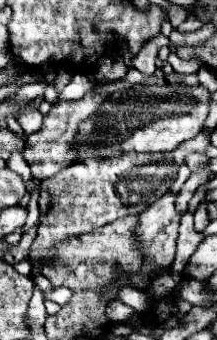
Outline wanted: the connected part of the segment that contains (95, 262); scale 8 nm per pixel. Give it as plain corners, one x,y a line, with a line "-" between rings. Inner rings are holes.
128,215
122,219
116,219
114,223
108,223
104,227
98,227
90,233
72,237
64,243
58,243
54,249
54,261
40,267
40,273
50,279
54,287
68,287
72,291
86,289
86,287
96,287
96,285
106,285
108,281
114,281
116,269
138,269
142,263
140,257
140,245
134,239
132,227
136,225
138,217

